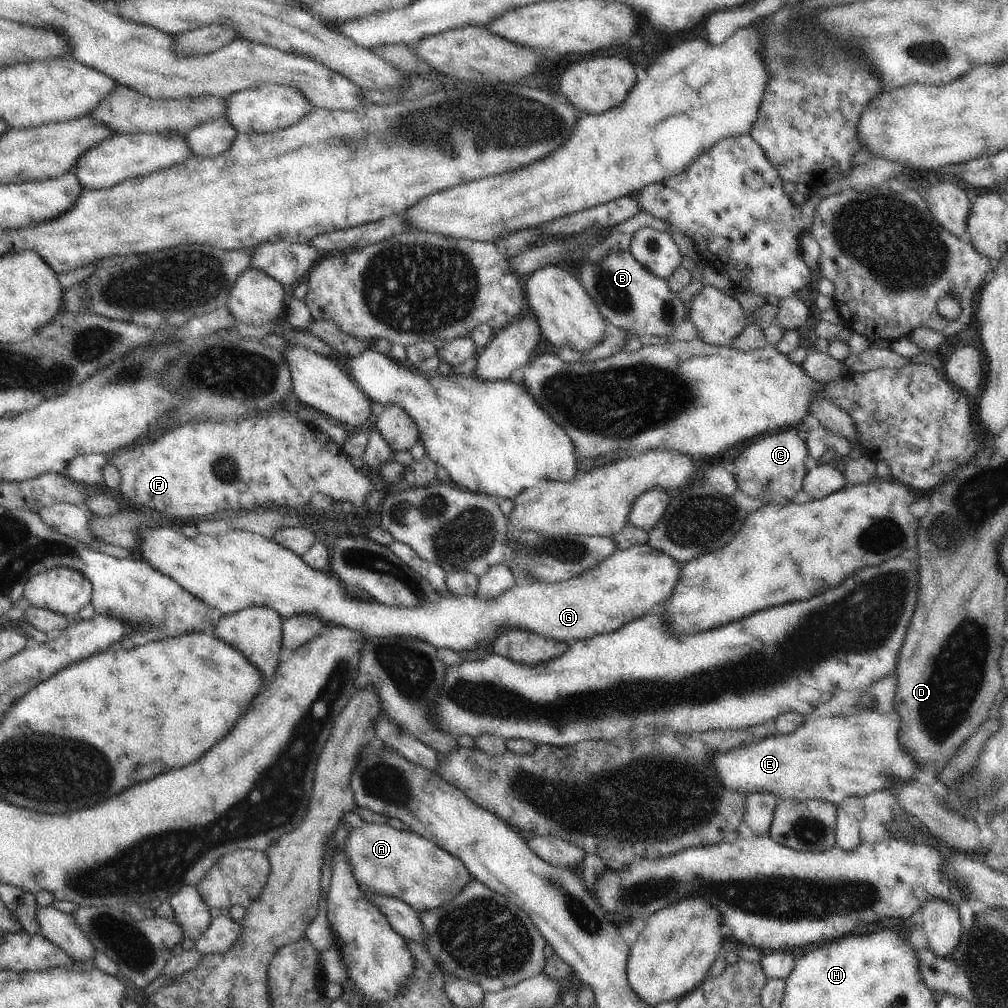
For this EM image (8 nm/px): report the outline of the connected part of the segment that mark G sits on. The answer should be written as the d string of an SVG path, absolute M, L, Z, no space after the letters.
M160 525L148 527L137 532L139 550L137 557L148 562L154 570L165 574L185 588L192 596L203 600L210 608L218 608L224 615L252 606L275 608L286 620L293 614L303 612L318 613L324 626L328 623L364 631L365 636L392 637L416 636L422 638L436 648L452 648L452 650L468 650L484 640L494 640L502 627L520 627L529 631L562 640L576 642L592 638L594 634L610 634L616 632L629 622L638 620L657 609L662 609L680 580L683 564L672 556L656 550L650 545L636 545L629 549L618 549L610 558L603 560L598 566L586 571L579 577L560 582L523 582L505 592L500 598L492 601L480 600L476 594L470 597L446 597L441 594L438 603L428 603L416 608L389 607L384 603L360 601L347 594L344 583L334 574L318 572L311 569L296 553L280 546L273 538L240 529L221 532L218 536L200 534L194 538L185 537L174 526Z

